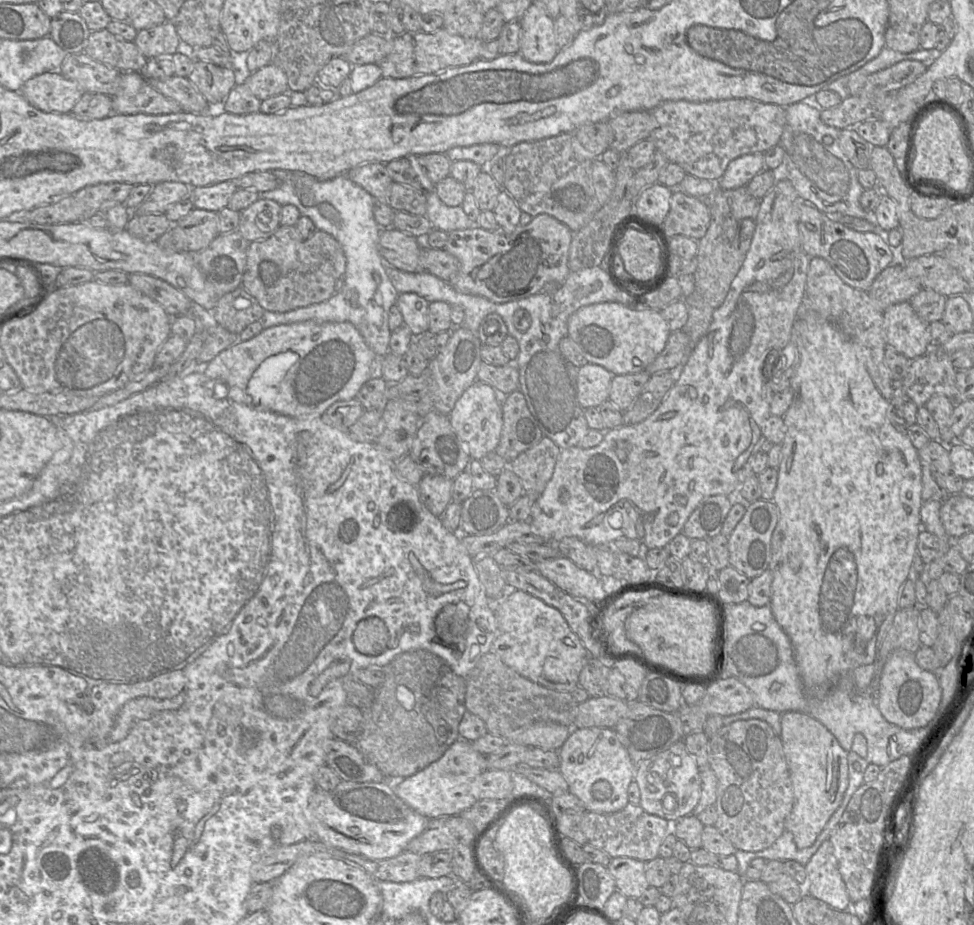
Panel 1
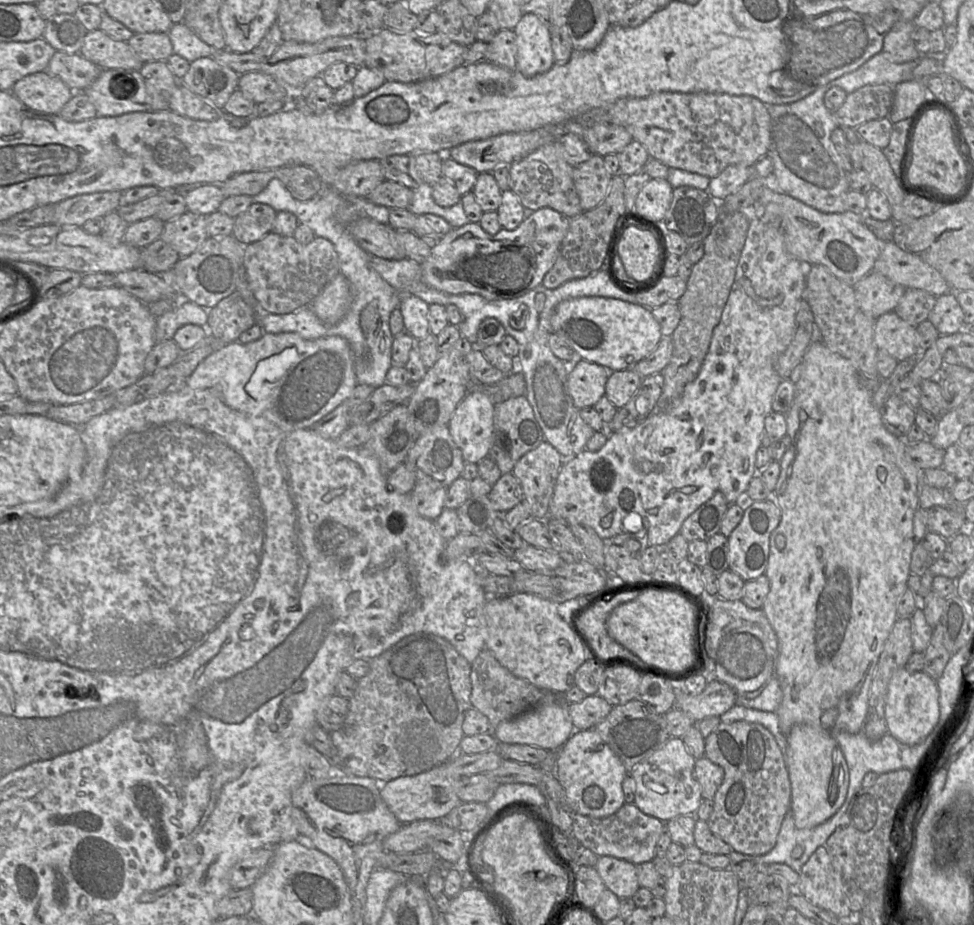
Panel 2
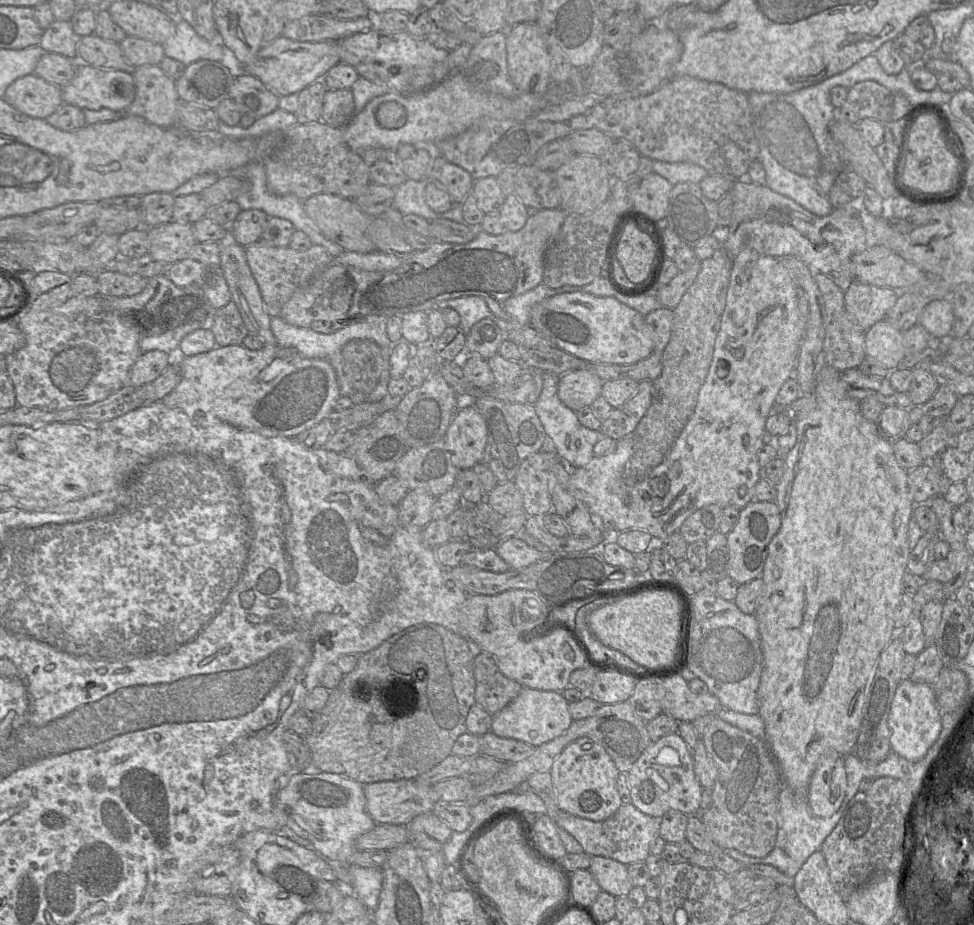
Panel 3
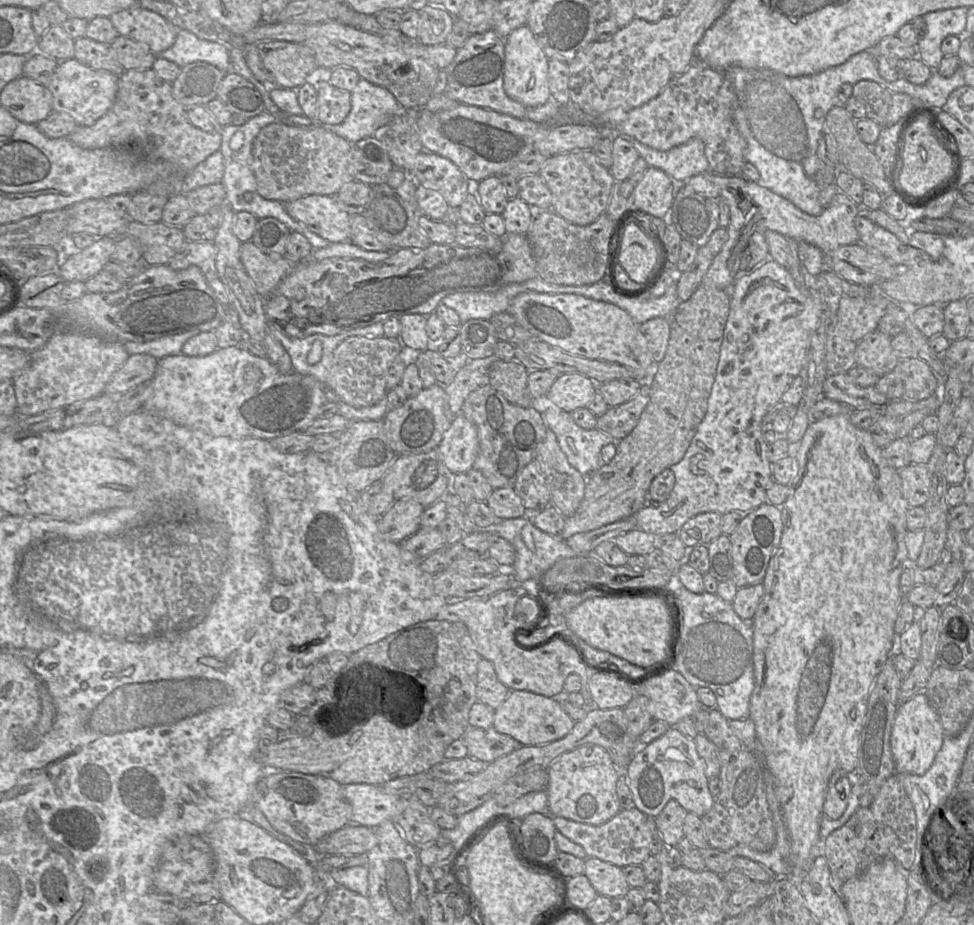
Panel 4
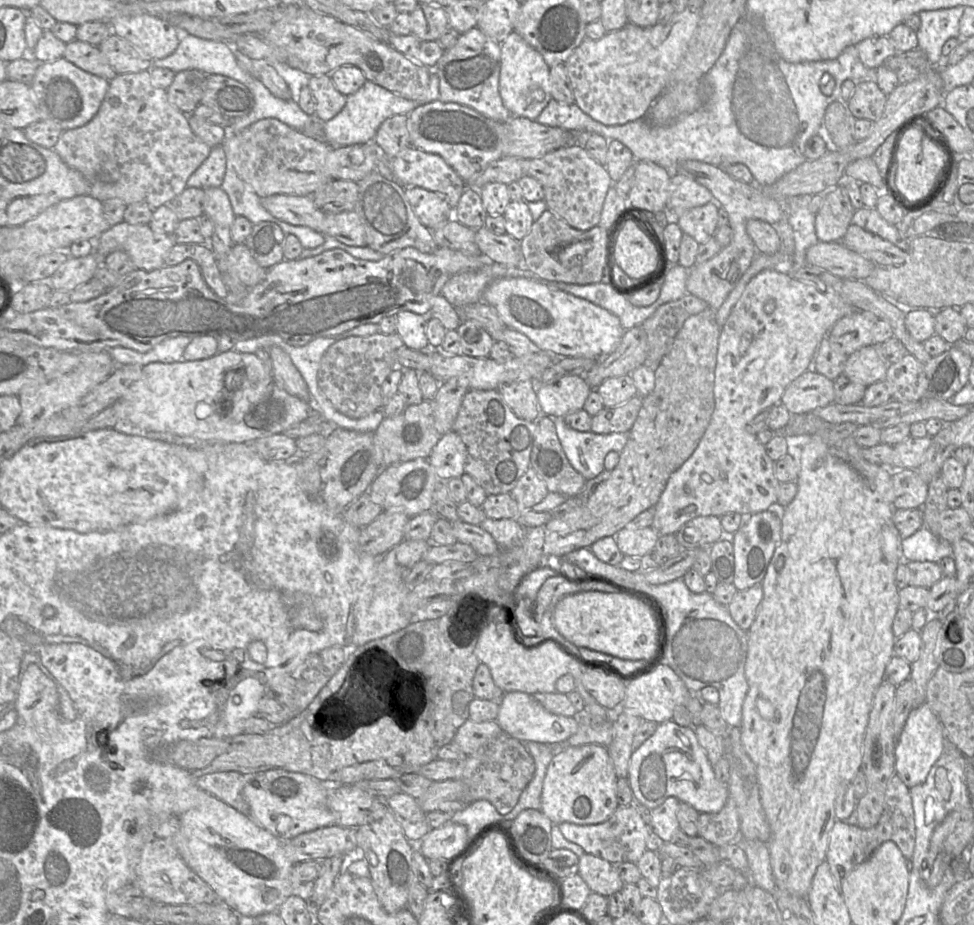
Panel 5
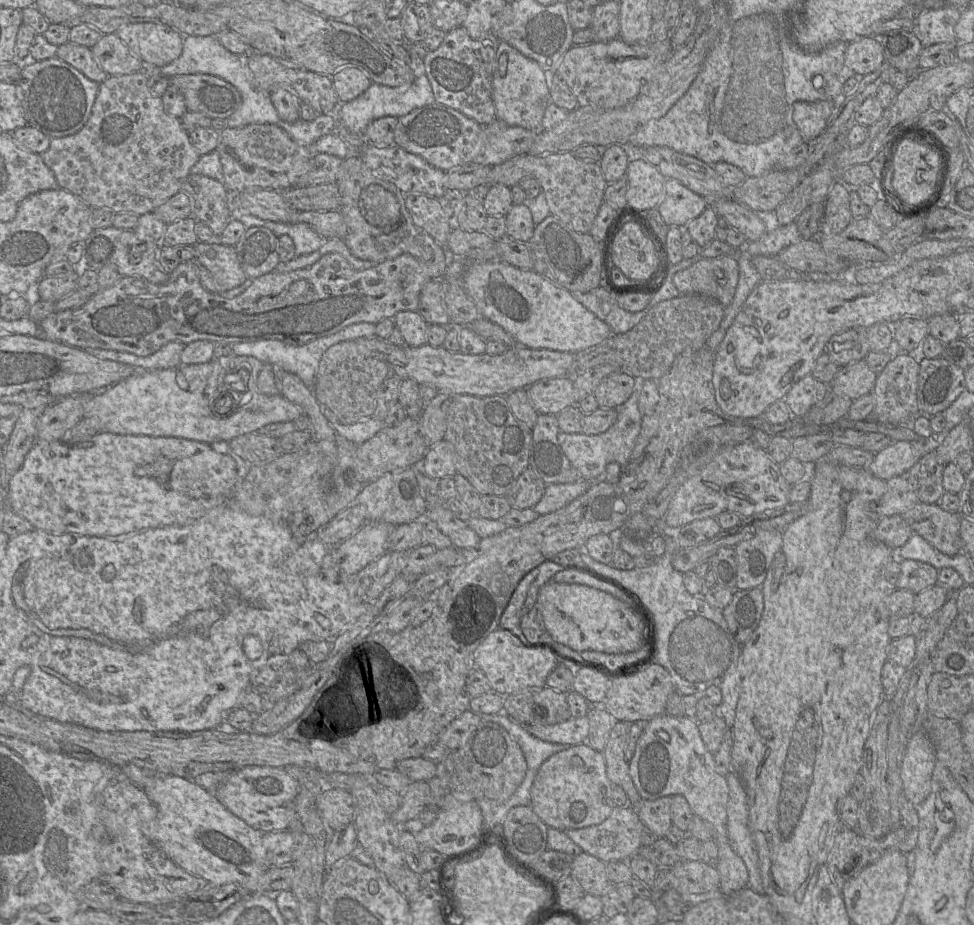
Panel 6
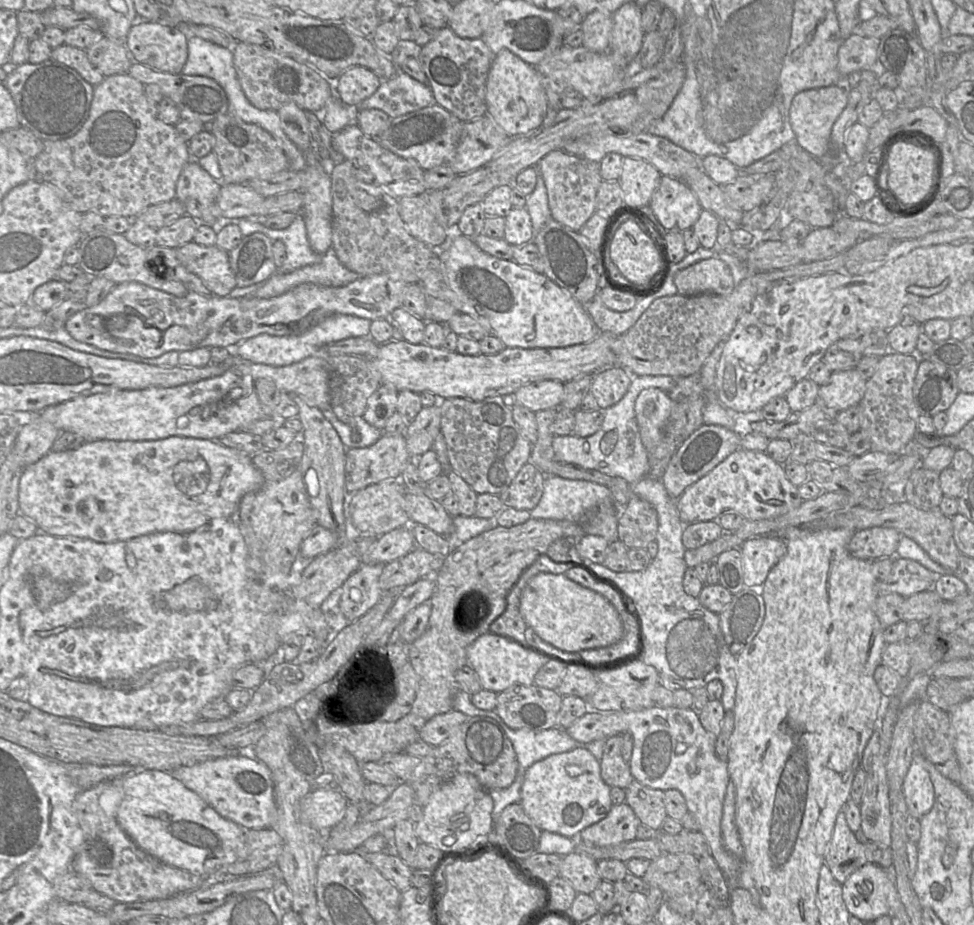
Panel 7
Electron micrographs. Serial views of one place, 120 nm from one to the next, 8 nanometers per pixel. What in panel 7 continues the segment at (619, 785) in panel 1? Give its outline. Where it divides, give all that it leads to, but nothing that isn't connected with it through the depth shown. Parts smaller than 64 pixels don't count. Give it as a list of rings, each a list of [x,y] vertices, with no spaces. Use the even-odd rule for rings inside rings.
[[[580,745],[530,766],[525,773],[519,803],[542,831],[578,838],[583,829],[608,815],[613,805],[610,789],[601,777],[600,762],[585,745]]]

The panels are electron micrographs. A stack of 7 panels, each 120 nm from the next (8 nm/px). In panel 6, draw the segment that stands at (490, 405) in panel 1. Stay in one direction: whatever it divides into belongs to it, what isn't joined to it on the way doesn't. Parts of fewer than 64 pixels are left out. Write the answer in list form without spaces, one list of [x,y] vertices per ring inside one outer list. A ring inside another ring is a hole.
[[[443,439],[430,447],[423,458],[423,472],[436,480],[454,477],[457,473],[454,461],[454,447]]]

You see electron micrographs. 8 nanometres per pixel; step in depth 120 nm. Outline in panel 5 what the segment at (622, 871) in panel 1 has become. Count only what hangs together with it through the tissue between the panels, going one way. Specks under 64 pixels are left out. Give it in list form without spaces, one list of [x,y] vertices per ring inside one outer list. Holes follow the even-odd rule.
[[[586,852],[579,857],[578,874],[592,892],[605,897],[621,891],[624,886],[614,864]]]

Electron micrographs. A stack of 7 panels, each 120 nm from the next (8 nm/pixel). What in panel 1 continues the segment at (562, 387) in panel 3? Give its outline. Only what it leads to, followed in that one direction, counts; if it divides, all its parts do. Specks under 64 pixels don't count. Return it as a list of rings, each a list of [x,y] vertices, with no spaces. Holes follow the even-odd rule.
[[[587,363],[578,369],[577,399],[582,408],[599,407],[609,399],[613,378],[604,367]]]

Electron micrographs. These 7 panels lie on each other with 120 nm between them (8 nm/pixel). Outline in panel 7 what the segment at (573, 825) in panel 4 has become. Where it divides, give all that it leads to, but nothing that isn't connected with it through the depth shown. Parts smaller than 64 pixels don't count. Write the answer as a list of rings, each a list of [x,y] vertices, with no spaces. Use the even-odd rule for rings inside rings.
[[[628,804],[612,805],[604,819],[580,832],[579,840],[600,847],[633,841],[640,823]]]

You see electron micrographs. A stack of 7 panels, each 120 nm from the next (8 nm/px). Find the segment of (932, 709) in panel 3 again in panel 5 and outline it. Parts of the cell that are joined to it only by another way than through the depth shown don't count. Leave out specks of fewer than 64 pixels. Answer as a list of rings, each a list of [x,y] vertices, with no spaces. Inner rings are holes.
[[[927,703],[910,712],[895,745],[895,772],[908,788],[925,782],[932,766],[944,751],[944,738],[943,725]]]

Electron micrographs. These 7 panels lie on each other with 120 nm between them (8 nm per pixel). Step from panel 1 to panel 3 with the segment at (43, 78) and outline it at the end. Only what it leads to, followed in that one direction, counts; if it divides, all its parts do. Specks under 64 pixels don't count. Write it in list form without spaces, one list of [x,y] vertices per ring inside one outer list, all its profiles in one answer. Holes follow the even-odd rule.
[[[36,74],[18,78],[8,86],[3,99],[32,118],[45,119],[62,104],[62,89]]]

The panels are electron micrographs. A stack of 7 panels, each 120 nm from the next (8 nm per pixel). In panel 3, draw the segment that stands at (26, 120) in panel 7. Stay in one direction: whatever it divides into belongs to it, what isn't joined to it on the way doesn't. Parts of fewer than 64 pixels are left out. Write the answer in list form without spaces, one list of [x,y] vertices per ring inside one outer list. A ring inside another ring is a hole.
[[[81,62],[72,80],[61,89],[63,104],[80,108],[88,125],[113,121],[122,117],[135,98],[135,85],[131,73],[117,69],[96,68]]]

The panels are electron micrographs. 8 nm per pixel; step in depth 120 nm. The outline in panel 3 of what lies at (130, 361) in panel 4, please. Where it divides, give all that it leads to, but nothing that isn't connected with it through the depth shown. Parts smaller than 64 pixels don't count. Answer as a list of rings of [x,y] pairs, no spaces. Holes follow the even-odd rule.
[[[160,350],[144,352],[131,368],[128,385],[149,384],[159,377],[168,366],[168,353]]]

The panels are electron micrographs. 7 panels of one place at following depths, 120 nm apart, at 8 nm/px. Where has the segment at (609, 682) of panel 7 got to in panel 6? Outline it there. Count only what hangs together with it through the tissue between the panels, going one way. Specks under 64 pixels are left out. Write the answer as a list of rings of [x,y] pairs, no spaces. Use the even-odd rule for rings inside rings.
[[[652,661],[638,665],[625,675],[609,677],[609,679],[610,687],[602,707],[616,721],[625,723],[648,722],[653,717],[664,714],[668,696],[675,691],[669,672]]]

